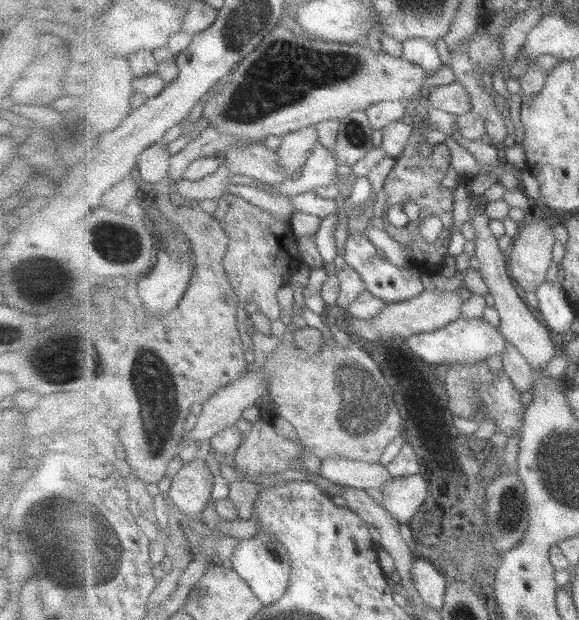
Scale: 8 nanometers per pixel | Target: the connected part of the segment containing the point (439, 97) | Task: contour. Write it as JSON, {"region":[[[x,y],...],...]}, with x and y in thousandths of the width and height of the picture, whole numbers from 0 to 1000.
{"region":[[[794,134],[755,139],[743,144],[736,156],[739,169],[762,176],[784,187],[812,182],[817,176],[812,148]]]}

